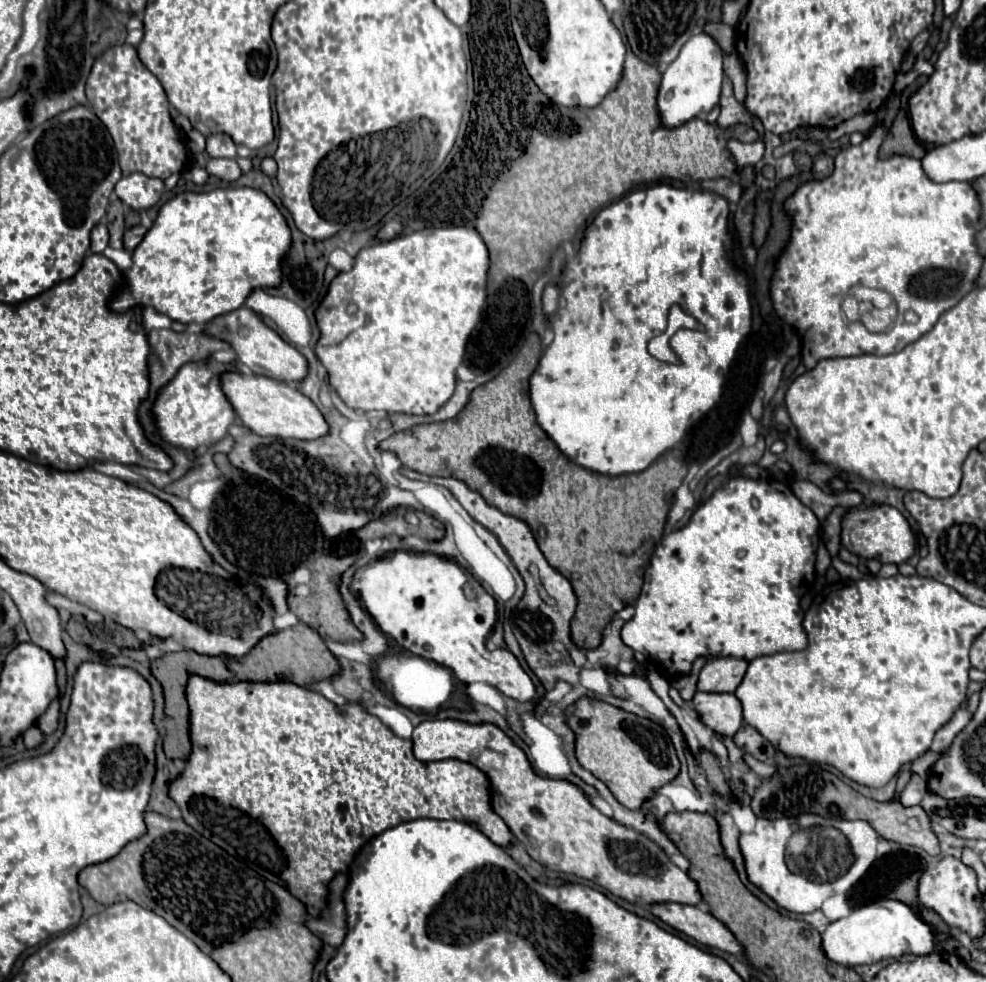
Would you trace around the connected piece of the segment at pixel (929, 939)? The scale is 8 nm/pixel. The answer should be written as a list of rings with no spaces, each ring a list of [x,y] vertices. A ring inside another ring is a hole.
[[[882,899],[854,910],[850,916],[840,918],[822,932],[822,952],[828,960],[840,966],[874,964],[884,958],[900,958],[904,952],[924,956],[934,952],[934,930],[922,922],[906,904],[893,899]]]

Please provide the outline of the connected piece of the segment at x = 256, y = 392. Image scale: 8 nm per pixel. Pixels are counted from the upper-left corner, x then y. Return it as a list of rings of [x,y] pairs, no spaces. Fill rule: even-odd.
[[[222,372],[222,392],[232,404],[234,412],[246,428],[260,436],[278,436],[278,438],[302,438],[314,440],[328,432],[322,412],[316,404],[306,398],[302,392],[292,388],[288,382],[278,382],[260,374],[242,374],[242,372]]]

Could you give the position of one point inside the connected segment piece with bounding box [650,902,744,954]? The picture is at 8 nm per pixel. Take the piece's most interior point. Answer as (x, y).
(696, 921)

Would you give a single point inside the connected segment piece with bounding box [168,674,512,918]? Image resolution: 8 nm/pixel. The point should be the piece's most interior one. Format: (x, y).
(281, 778)

